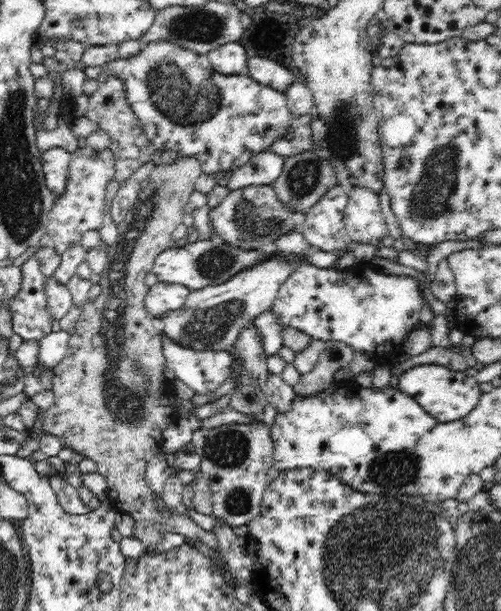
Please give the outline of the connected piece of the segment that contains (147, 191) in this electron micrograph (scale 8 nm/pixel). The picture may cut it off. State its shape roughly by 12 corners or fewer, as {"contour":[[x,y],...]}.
{"contour":[[156,165],[118,225],[44,431],[97,462],[107,500],[158,553],[217,549],[145,479],[176,418],[145,275],[202,174]]}

